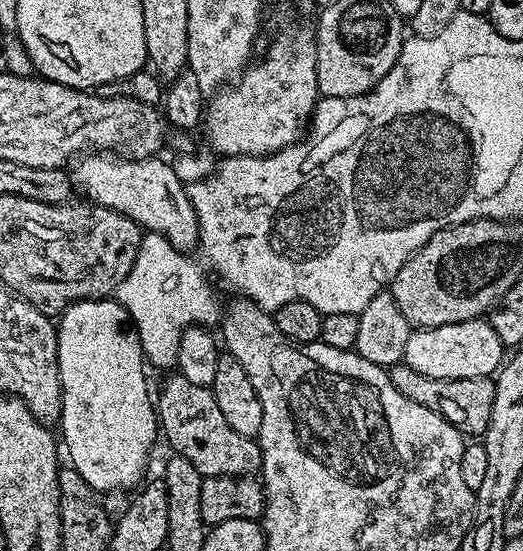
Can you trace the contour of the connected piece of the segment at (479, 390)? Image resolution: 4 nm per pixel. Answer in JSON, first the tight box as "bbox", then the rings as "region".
{"bbox":[388,362,496,435],"region":[[[404,362],[392,365],[388,369],[393,385],[405,396],[420,405],[427,406],[437,413],[447,417],[451,423],[458,425],[462,433],[482,435],[489,425],[495,392],[496,381],[484,376],[475,379],[433,379],[418,371],[411,370]]]}

